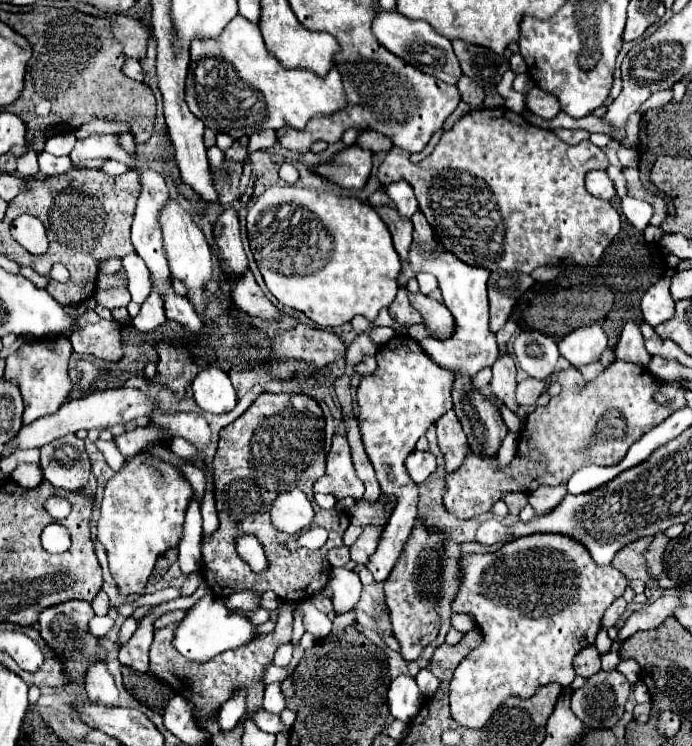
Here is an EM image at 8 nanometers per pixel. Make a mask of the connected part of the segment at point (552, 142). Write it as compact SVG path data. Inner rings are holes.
M496 107L496 109L482 109L482 111L470 111L468 115L464 115L460 121L456 121L456 125L450 131L444 131L444 135L440 137L438 145L434 147L434 151L422 159L420 163L412 163L410 161L410 153L400 149L400 147L392 147L388 151L388 157L384 159L384 163L378 169L378 179L382 185L390 185L392 181L408 181L412 185L412 189L416 191L416 199L418 205L422 209L422 213L426 215L428 223L432 223L440 243L444 247L448 247L448 251L452 251L454 255L458 255L460 261L468 263L468 265L476 265L476 267L484 267L488 271L520 271L520 273L530 273L540 265L586 265L586 267L594 267L600 263L600 257L604 253L604 249L610 245L610 241L618 235L620 231L620 213L612 207L610 201L592 197L586 187L584 187L584 177L588 171L592 169L608 169L608 159L604 155L604 151L596 145L592 145L590 141L582 141L580 145L572 147L566 145L562 139L558 139L552 131L548 129L540 129L536 125L530 125L520 113L514 113L506 107Z

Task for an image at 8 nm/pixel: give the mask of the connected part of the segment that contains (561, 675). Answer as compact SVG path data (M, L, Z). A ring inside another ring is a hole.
M534 533L510 541L492 553L462 555L462 585L452 609L456 613L470 613L476 619L476 625L484 633L484 643L456 667L450 681L454 721L470 729L480 729L488 723L492 711L512 695L530 699L546 683L568 687L576 677L572 667L574 655L594 643L604 611L624 593L626 585L626 577L618 569L596 565L580 541L560 533Z

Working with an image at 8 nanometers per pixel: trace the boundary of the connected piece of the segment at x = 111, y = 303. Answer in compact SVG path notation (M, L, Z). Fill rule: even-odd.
M114 287L114 289L102 289L94 295L96 303L108 307L108 309L116 309L116 307L126 307L130 303L130 293L126 287Z

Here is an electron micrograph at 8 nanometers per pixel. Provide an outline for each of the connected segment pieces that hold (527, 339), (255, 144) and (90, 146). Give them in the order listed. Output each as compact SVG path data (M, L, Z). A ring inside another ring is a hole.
M528 329L514 339L514 355L518 359L518 365L530 377L546 379L554 373L558 361L558 347L552 337Z
M260 129L250 137L248 149L256 151L256 149L270 149L276 143L276 133L272 129Z
M94 135L94 137L78 141L74 151L70 153L70 159L72 159L72 165L79 168L94 159L116 159L116 161L126 163L130 169L134 169L134 163L136 163L136 157L126 153L116 143L116 135Z

